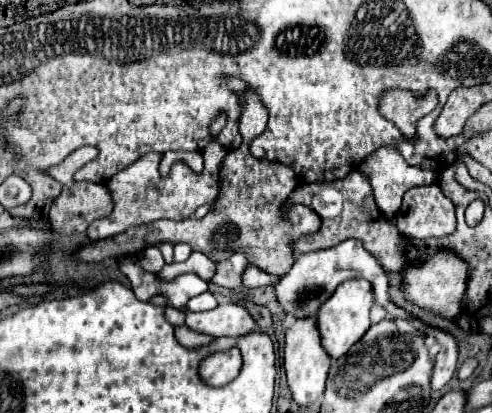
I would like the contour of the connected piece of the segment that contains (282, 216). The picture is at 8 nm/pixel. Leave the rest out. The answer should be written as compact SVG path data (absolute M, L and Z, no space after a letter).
M225 77L225 83L241 101L239 131L243 135L243 145L239 149L227 151L219 171L219 195L211 205L209 213L203 219L193 219L193 217L183 221L159 219L147 225L131 227L117 237L83 247L79 251L79 259L97 263L103 261L105 257L115 257L121 253L137 253L139 249L145 249L147 245L155 245L161 241L169 241L173 245L183 241L191 245L193 251L197 249L205 253L211 261L223 261L229 259L233 253L243 253L249 263L271 275L283 275L287 267L293 265L291 245L295 245L305 235L317 233L321 227L321 217L307 205L285 207L289 193L299 183L299 177L291 167L253 157L247 145L253 137L265 131L269 111L261 103L261 97L243 79Z

